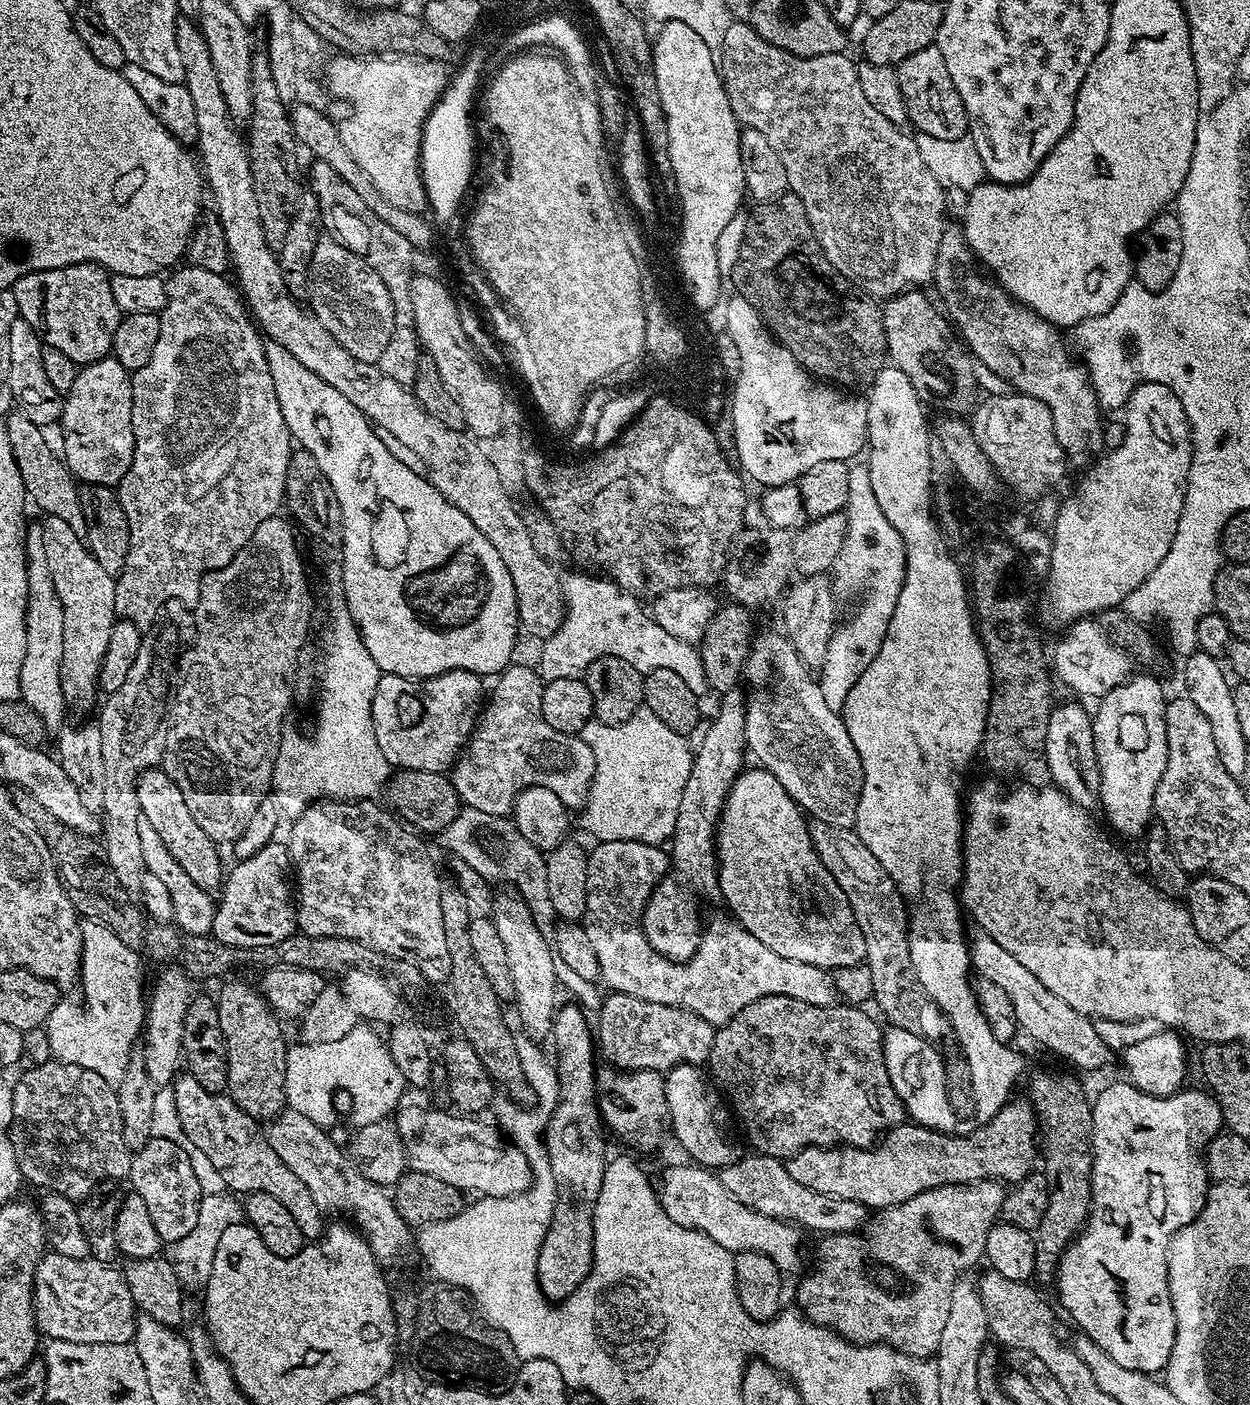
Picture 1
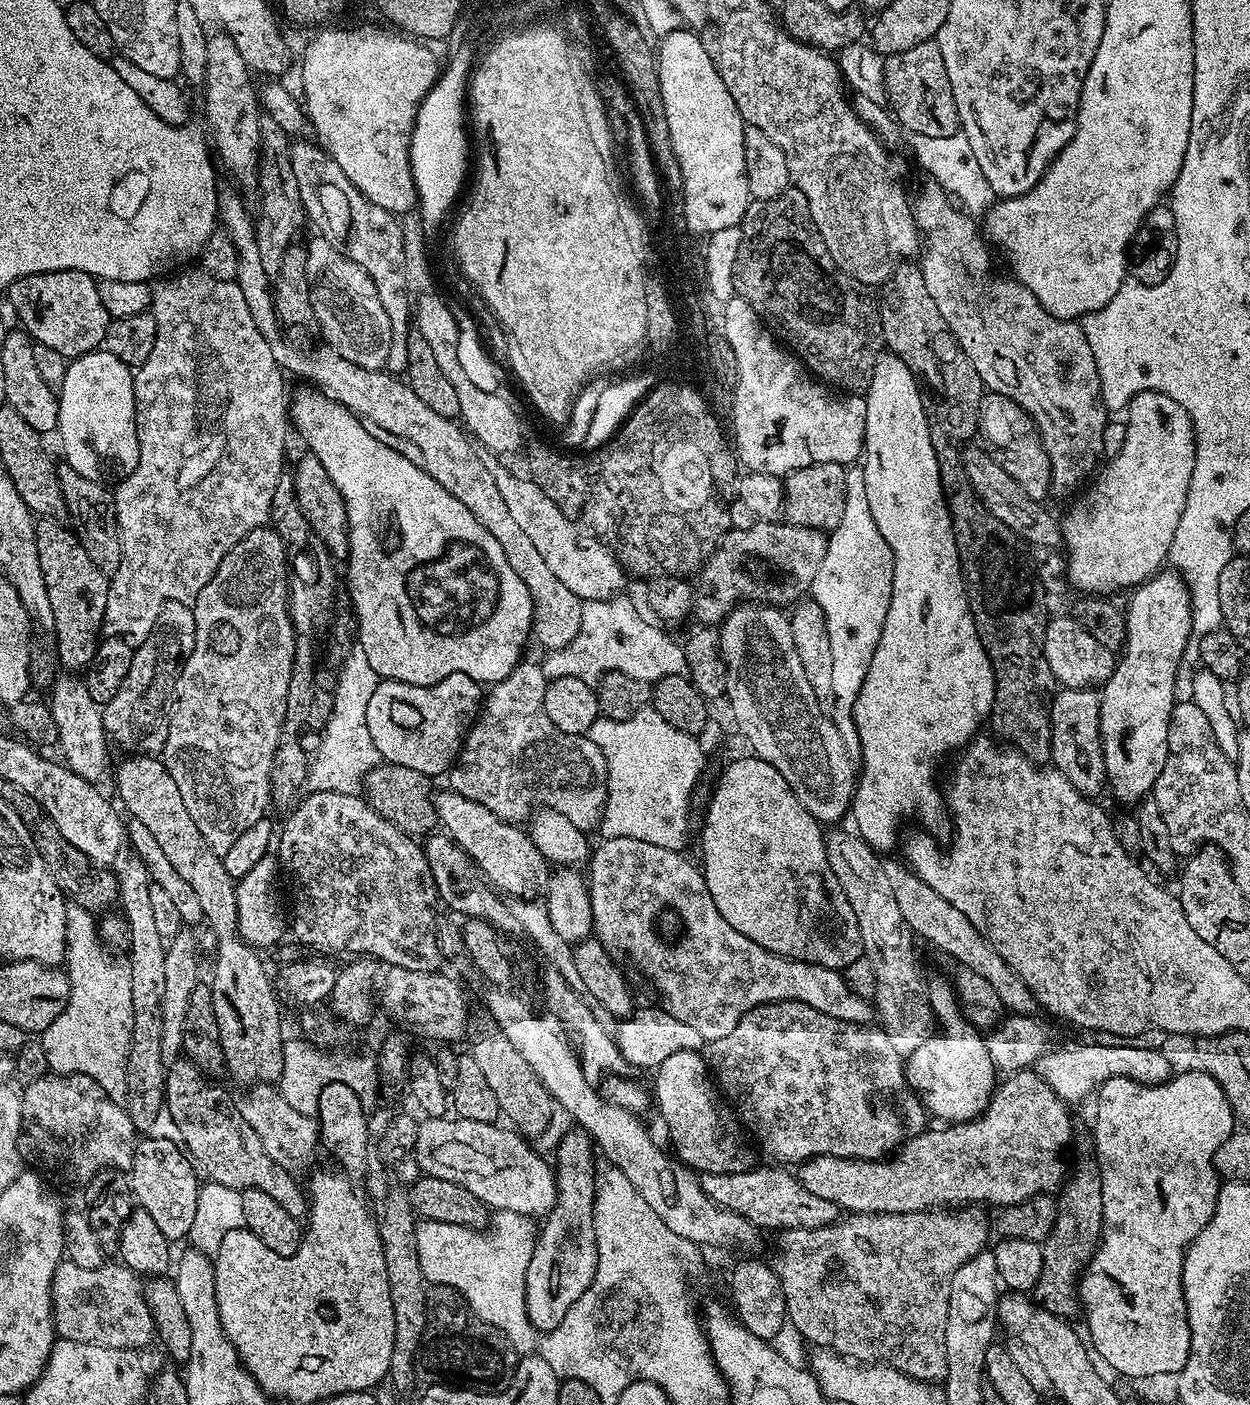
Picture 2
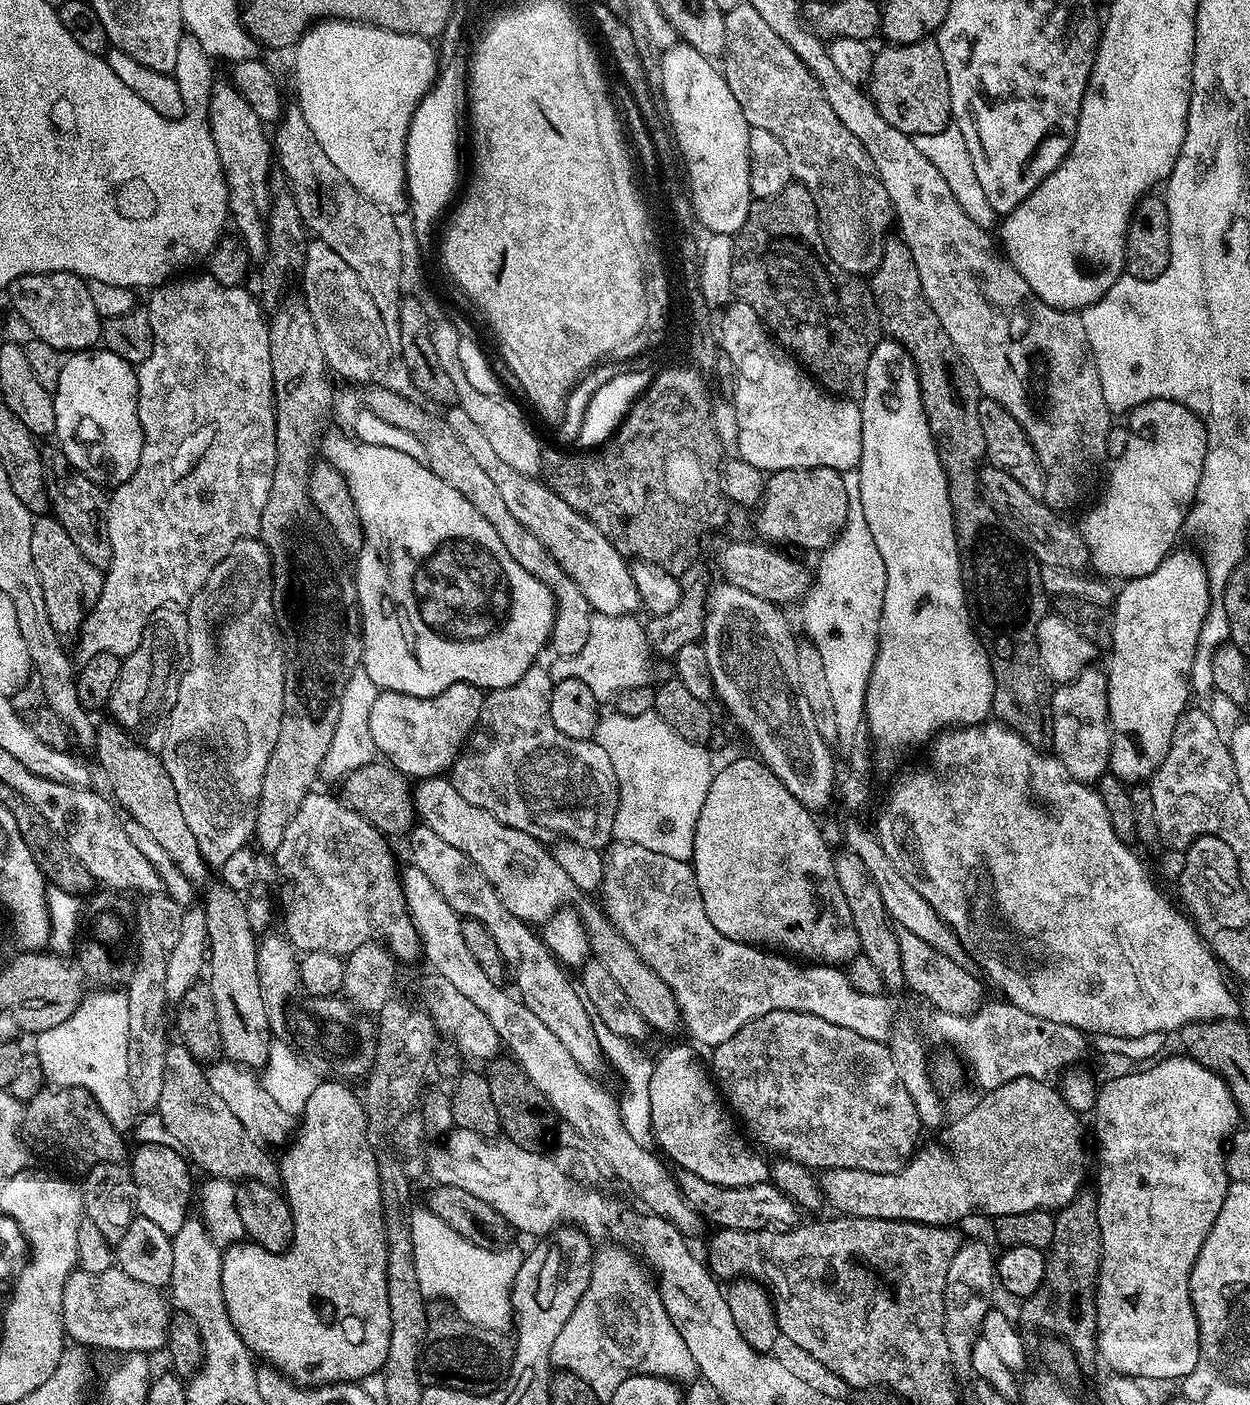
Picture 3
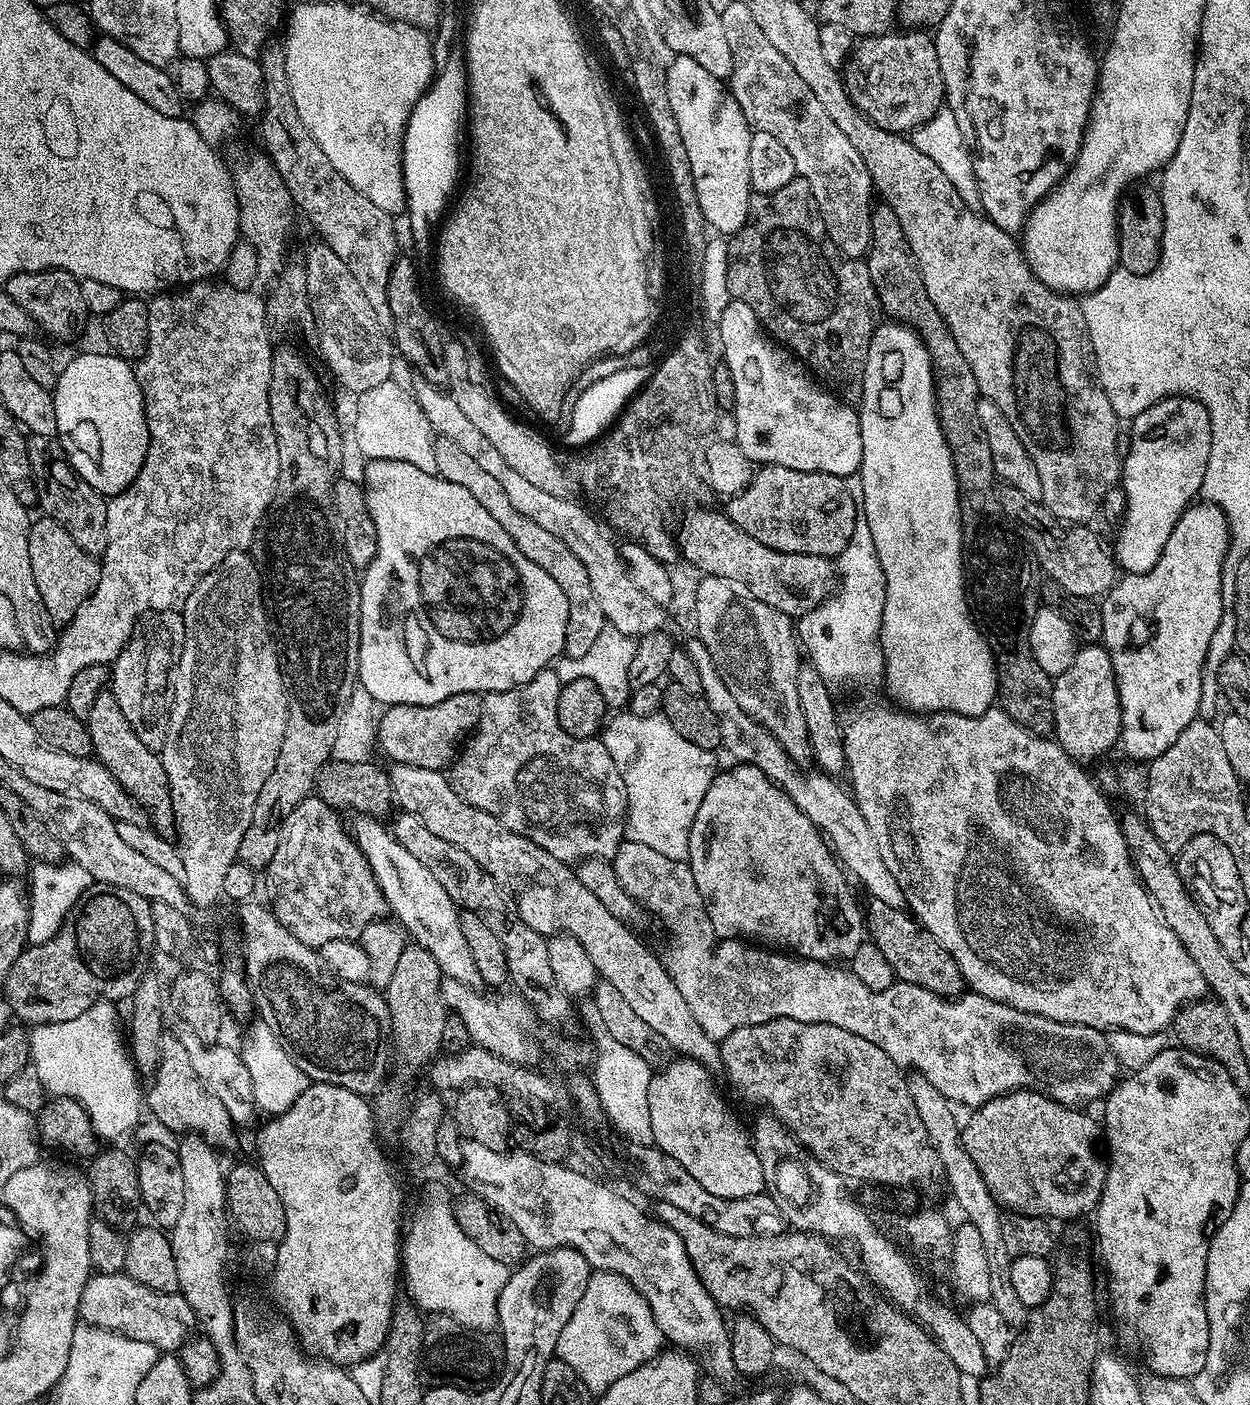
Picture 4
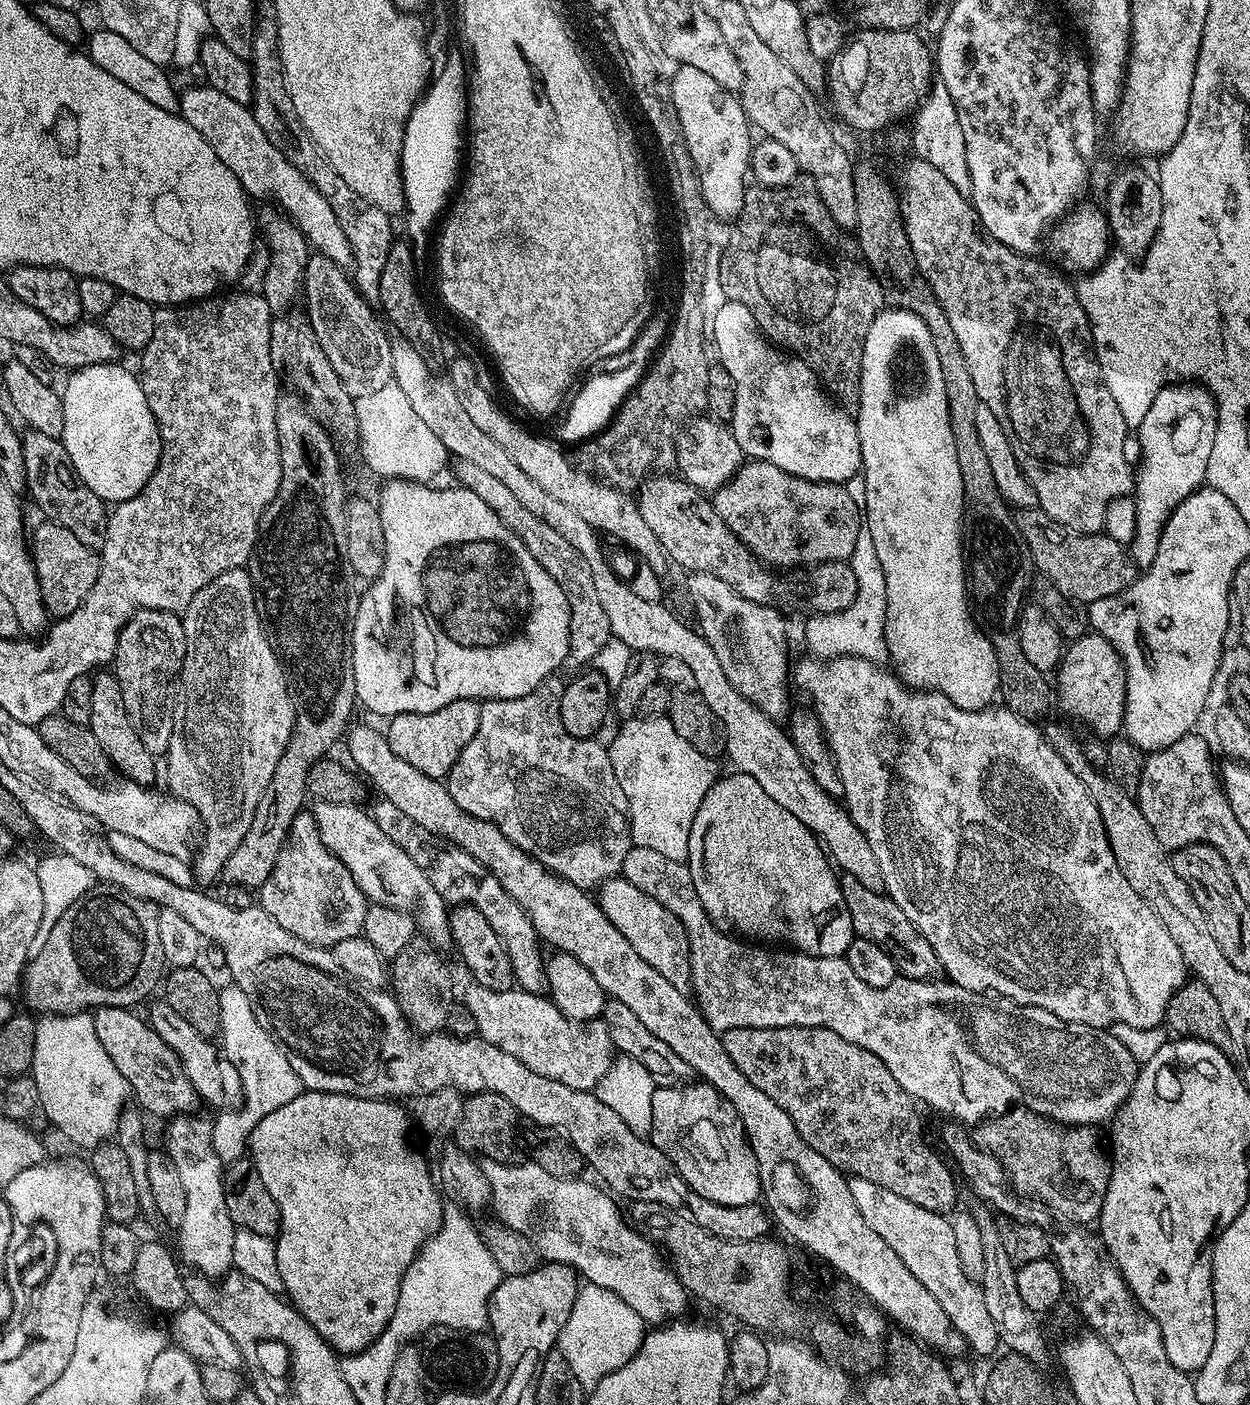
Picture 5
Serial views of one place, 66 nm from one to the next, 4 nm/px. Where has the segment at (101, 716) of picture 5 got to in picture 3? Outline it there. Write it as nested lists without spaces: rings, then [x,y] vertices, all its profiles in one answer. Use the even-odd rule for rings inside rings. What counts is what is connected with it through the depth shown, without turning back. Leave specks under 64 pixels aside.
[[[115,722],[97,723],[96,760],[112,787],[111,795],[131,819],[143,826],[154,837],[154,842],[174,858],[178,870],[186,874],[193,882],[204,880],[210,872],[210,866],[202,858],[198,850],[198,842],[190,826],[186,826],[186,818],[182,815],[182,806],[178,806],[178,790],[174,790],[174,782],[170,782],[170,774],[166,774],[166,766],[157,753],[144,747],[135,735],[129,734]]]

